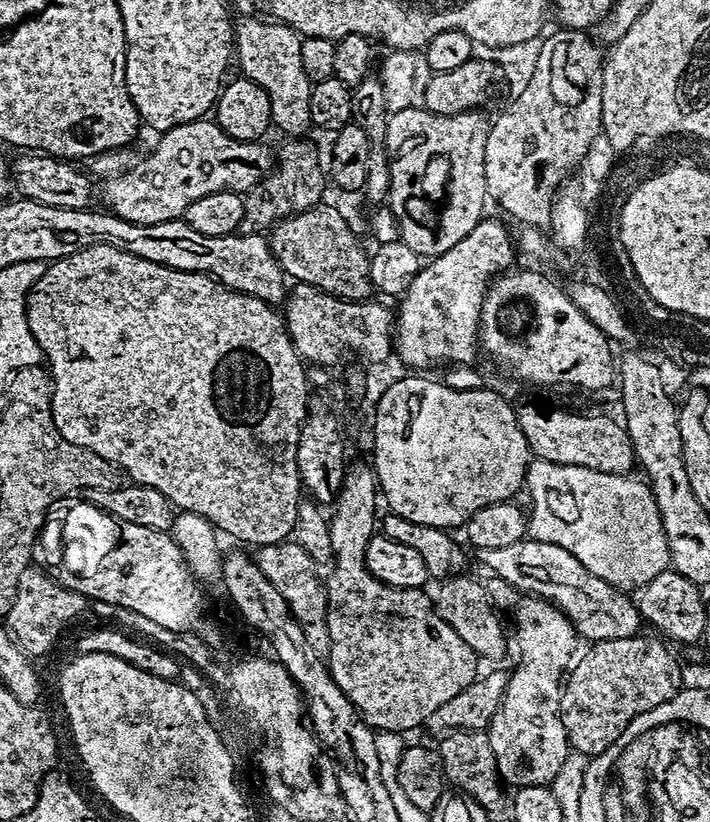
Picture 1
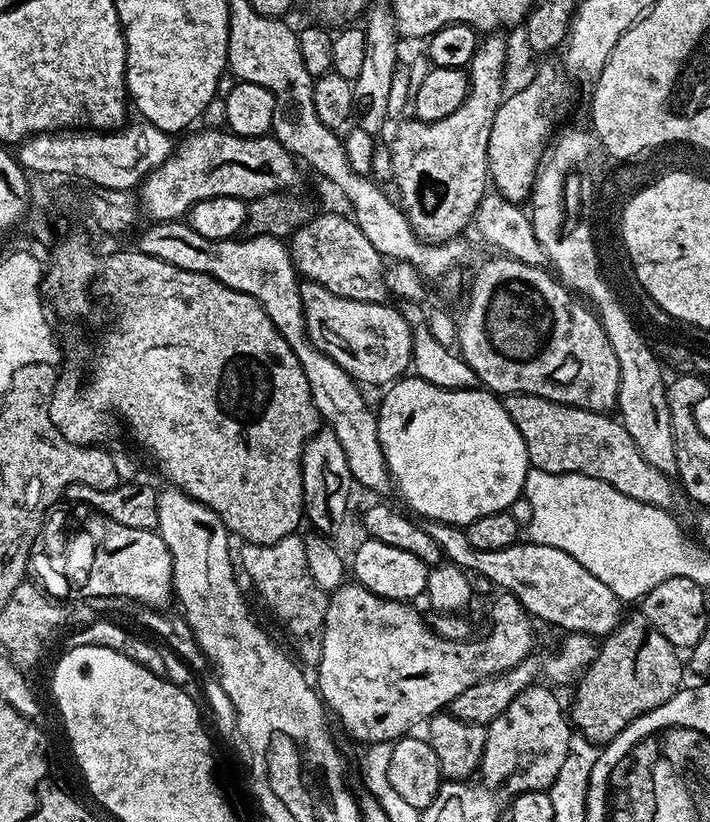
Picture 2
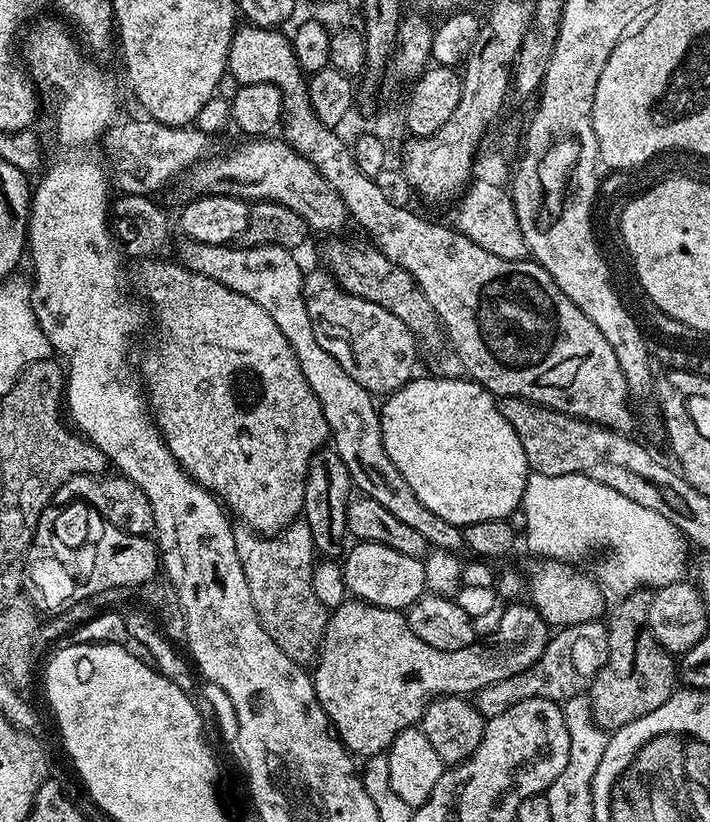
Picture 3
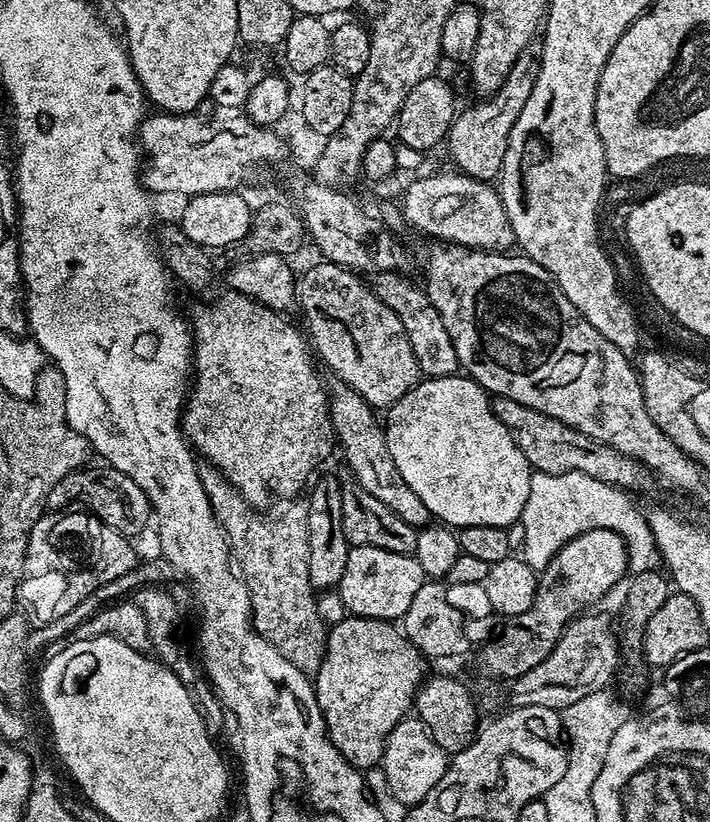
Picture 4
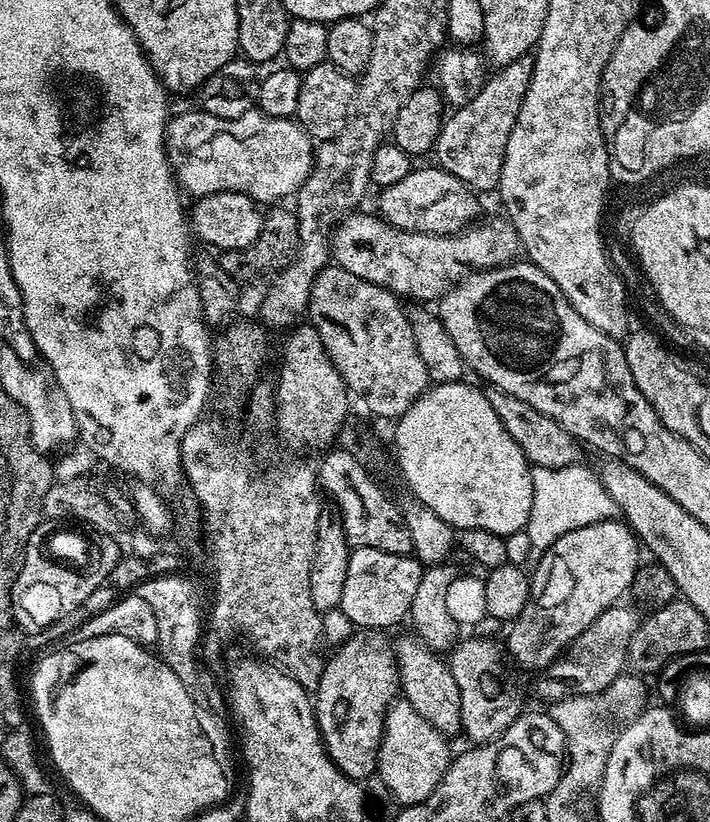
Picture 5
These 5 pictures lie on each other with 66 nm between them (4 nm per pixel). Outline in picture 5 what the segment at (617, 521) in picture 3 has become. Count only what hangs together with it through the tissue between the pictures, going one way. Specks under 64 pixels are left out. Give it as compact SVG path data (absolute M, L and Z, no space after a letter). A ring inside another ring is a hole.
M583 463L571 464L565 468L532 468L532 505L527 532L533 553L545 552L562 534L590 526L594 522L611 520L618 509L614 498L602 486L599 475Z

